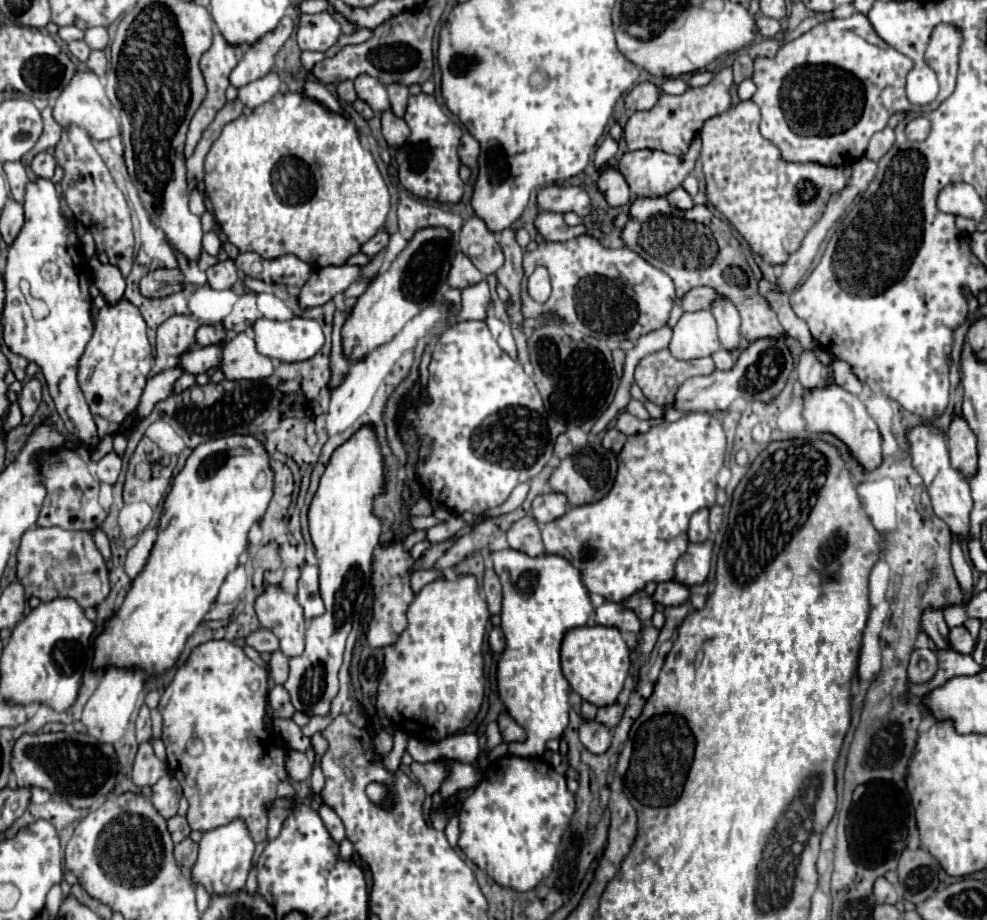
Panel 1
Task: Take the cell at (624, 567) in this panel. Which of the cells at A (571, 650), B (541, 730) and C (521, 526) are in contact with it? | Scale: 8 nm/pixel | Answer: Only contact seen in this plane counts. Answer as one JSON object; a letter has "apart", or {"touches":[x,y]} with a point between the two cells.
{"A":"apart","B":{"touches":[574,567]},"C":{"touches":[541,538]}}

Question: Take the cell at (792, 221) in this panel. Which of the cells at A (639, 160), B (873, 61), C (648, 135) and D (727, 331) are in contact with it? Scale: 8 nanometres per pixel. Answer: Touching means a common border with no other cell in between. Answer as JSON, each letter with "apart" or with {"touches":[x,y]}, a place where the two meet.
{"A":{"touches":[701,146]},"B":{"touches":[794,162]},"C":{"touches":[712,117]},"D":"apart"}

